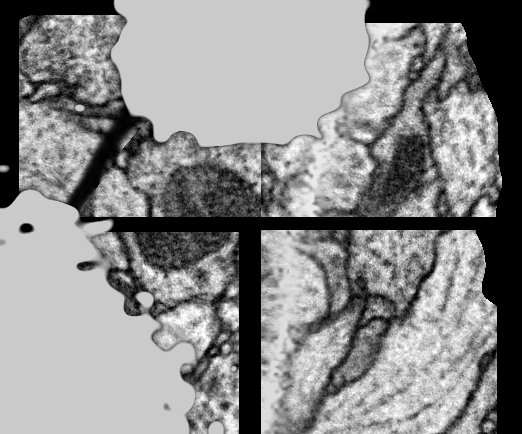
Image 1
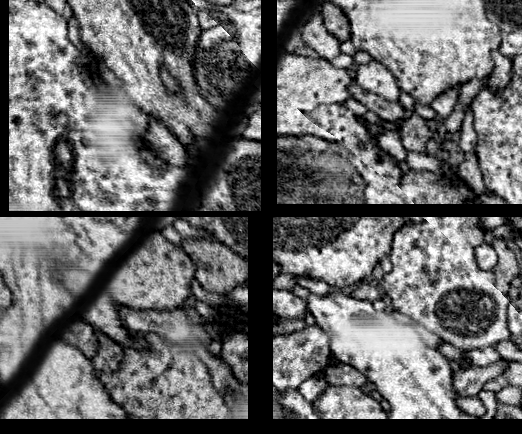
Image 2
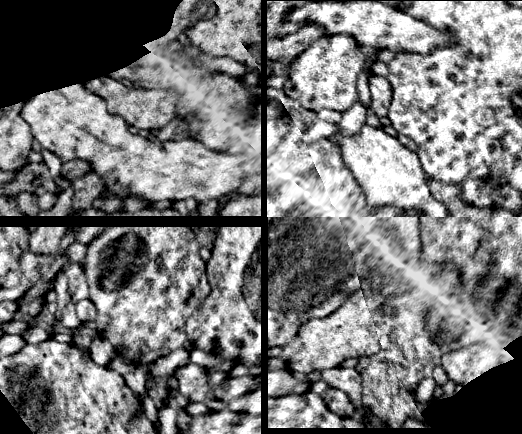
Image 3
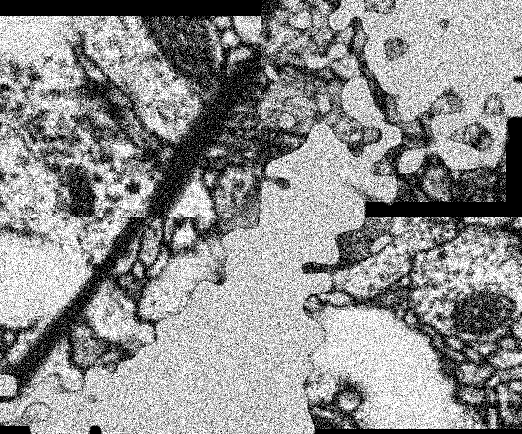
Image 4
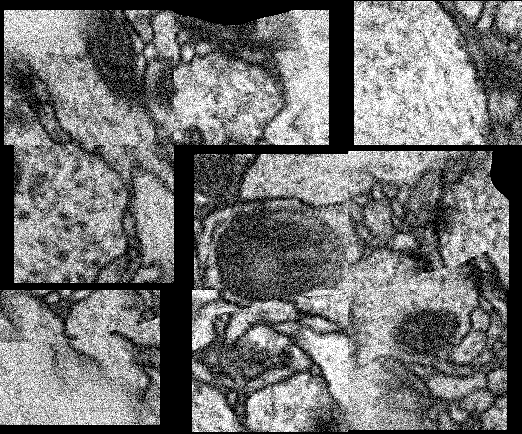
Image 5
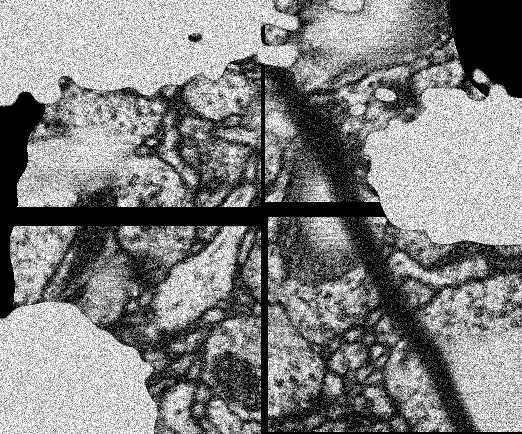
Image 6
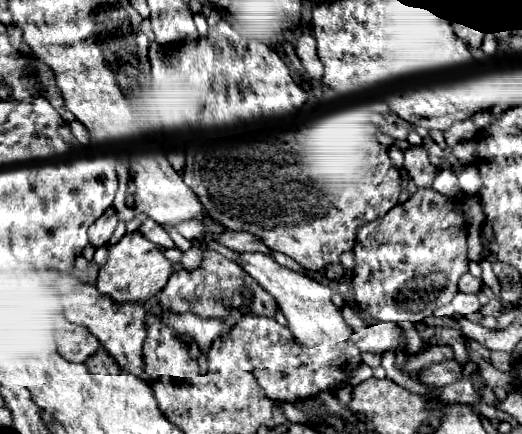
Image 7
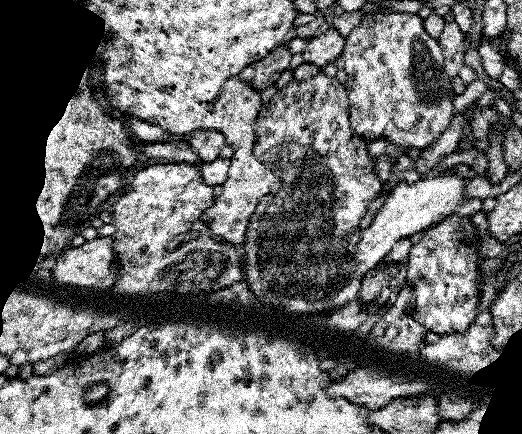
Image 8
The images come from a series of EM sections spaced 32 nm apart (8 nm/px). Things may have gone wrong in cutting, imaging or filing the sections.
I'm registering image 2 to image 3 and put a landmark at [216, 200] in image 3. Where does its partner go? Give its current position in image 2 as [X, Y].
[354, 293]

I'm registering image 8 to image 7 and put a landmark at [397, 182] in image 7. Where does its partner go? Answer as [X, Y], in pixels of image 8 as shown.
[327, 78]

